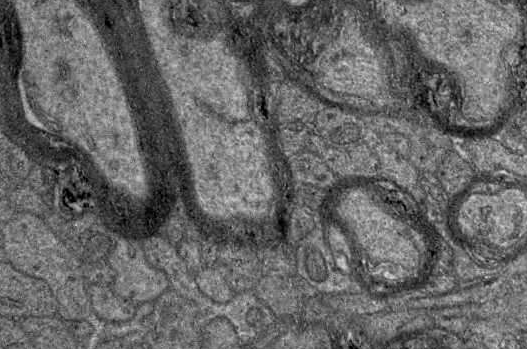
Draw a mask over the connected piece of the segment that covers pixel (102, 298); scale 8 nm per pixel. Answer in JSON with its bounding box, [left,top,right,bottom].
[87,285,137,322]

